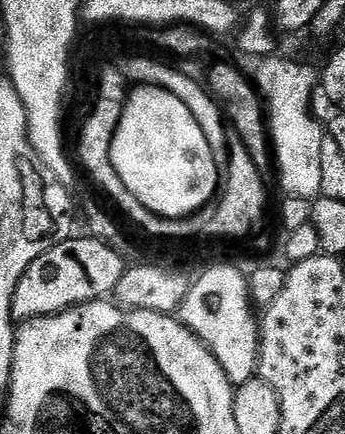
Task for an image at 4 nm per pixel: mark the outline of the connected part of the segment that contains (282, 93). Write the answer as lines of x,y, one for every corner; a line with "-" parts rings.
280,56
264,57
258,64
259,66
259,82
257,78
257,89
265,99
265,110
269,115
269,133
271,136
271,144
275,155
275,162
277,170
279,166
279,182
283,190
283,194
292,198
301,199
315,199
322,193
321,179
322,179
322,167
321,167
321,151
322,151
322,139
325,135
324,127
321,125
318,117
313,113
313,99
317,94
317,70
314,70
311,66
306,66
303,62
294,62
291,58
279,58

